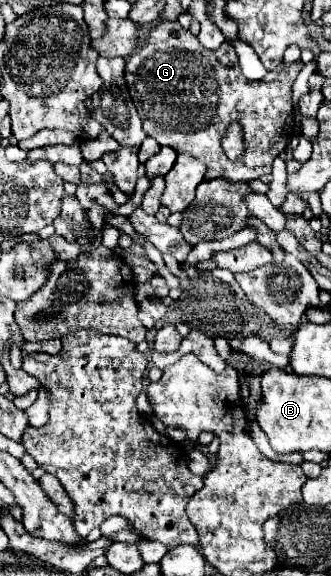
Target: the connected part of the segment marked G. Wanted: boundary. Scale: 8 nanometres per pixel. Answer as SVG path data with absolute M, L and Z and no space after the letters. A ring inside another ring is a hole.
M178 22L156 24L126 60L124 80L132 102L142 118L144 132L160 146L170 146L178 154L198 158L206 168L206 180L226 178L230 182L248 182L272 172L272 160L286 150L294 134L294 116L290 106L290 88L302 64L290 66L292 76L268 72L262 80L246 80L238 56L230 42L218 50L202 48L200 40ZM238 122L244 132L246 150L242 158L228 162L222 150L226 126Z

